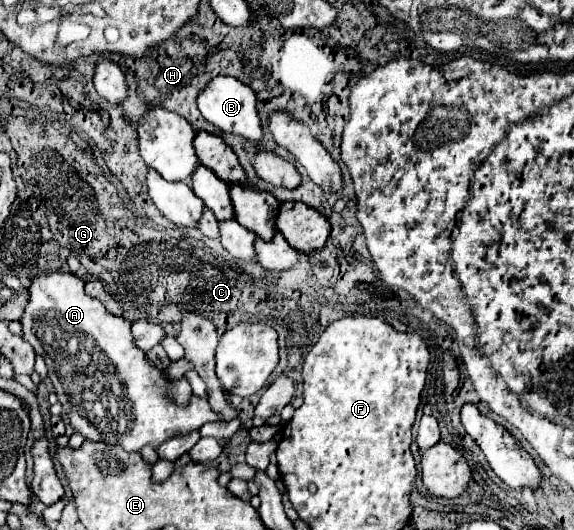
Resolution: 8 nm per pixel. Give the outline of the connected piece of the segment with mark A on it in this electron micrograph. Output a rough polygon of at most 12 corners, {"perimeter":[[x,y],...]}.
{"perimeter":[[73,273],[29,285],[23,339],[75,433],[127,453],[217,421],[187,407]]}

